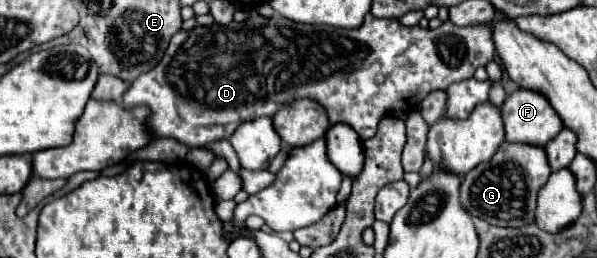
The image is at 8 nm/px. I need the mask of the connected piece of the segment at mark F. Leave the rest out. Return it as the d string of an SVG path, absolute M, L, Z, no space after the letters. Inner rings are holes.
M519 88L507 96L501 110L507 142L545 146L563 128L559 114L541 92Z

